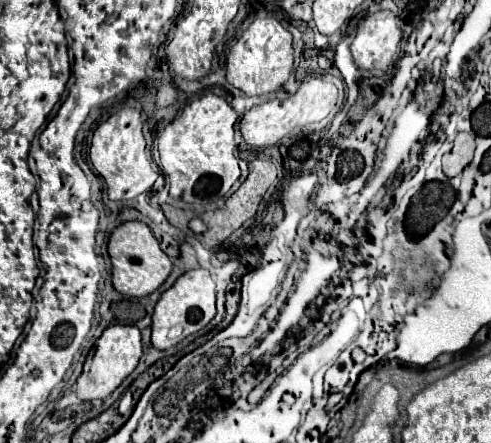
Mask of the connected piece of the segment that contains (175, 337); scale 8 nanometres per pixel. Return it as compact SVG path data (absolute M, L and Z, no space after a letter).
M202 267L192 269L176 279L176 283L166 289L154 307L152 315L152 345L156 349L170 349L184 337L204 329L216 315L216 291L210 273Z

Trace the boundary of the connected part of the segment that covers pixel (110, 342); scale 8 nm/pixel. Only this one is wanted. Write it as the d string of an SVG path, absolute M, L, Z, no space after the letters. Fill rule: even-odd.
M110 325L104 329L96 345L90 349L84 371L76 381L76 393L80 401L94 401L94 399L106 399L110 397L120 383L138 367L138 361L142 357L142 339L140 331L134 325Z

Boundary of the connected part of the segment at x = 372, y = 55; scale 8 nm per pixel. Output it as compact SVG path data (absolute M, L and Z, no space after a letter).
M378 11L366 17L350 45L354 63L360 69L386 71L398 51L402 39L400 19L392 11Z

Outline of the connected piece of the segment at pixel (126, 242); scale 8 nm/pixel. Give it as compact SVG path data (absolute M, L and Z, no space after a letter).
M140 221L122 223L120 227L116 227L112 231L110 243L108 243L108 255L112 261L114 289L122 295L146 297L152 291L156 291L172 271L172 263L170 263L168 255L160 249L158 239L150 231L150 227L146 223L140 223Z

